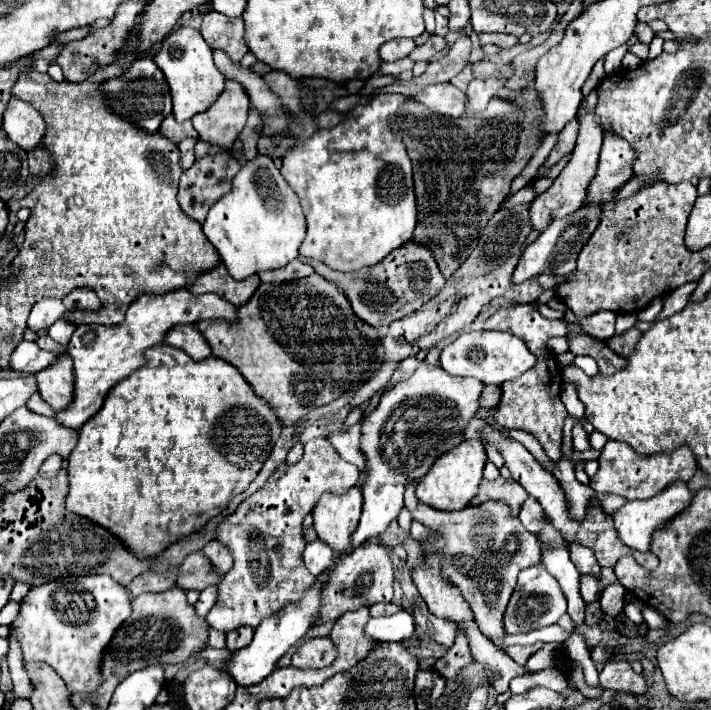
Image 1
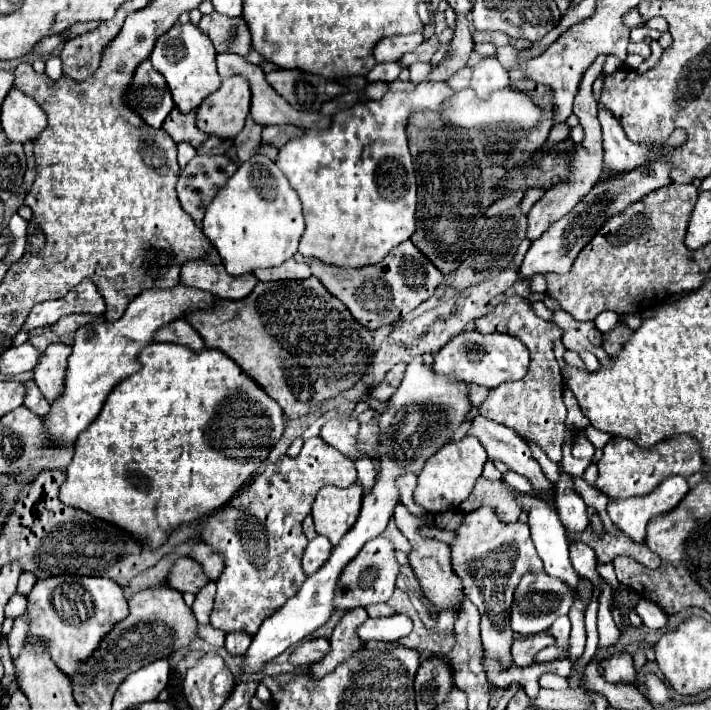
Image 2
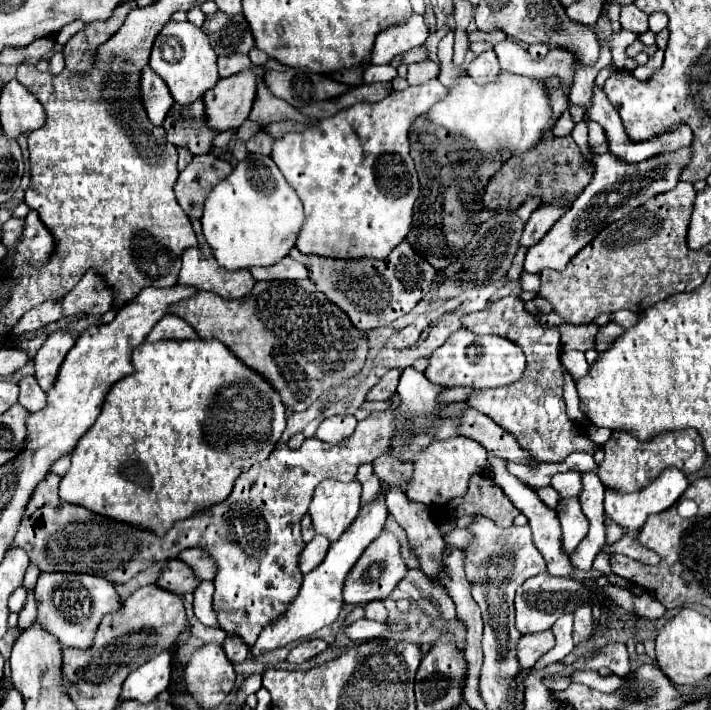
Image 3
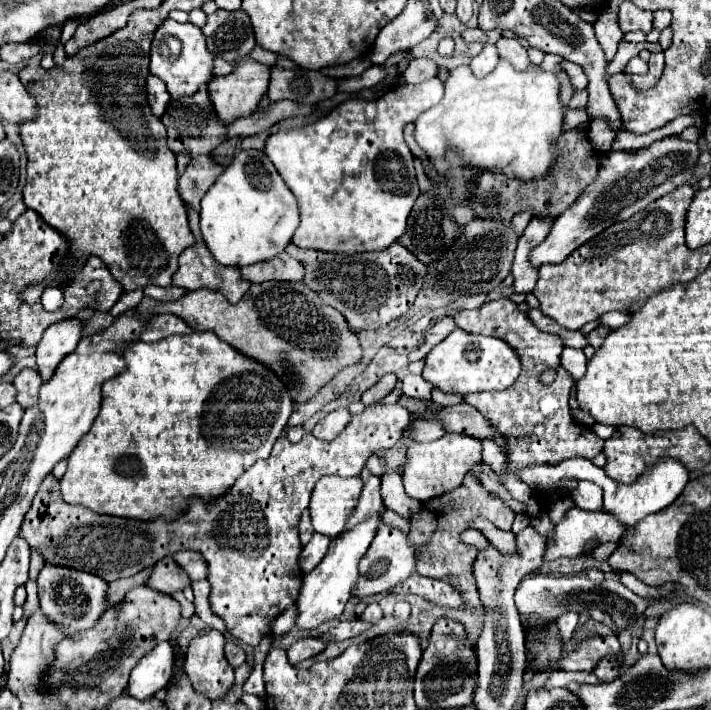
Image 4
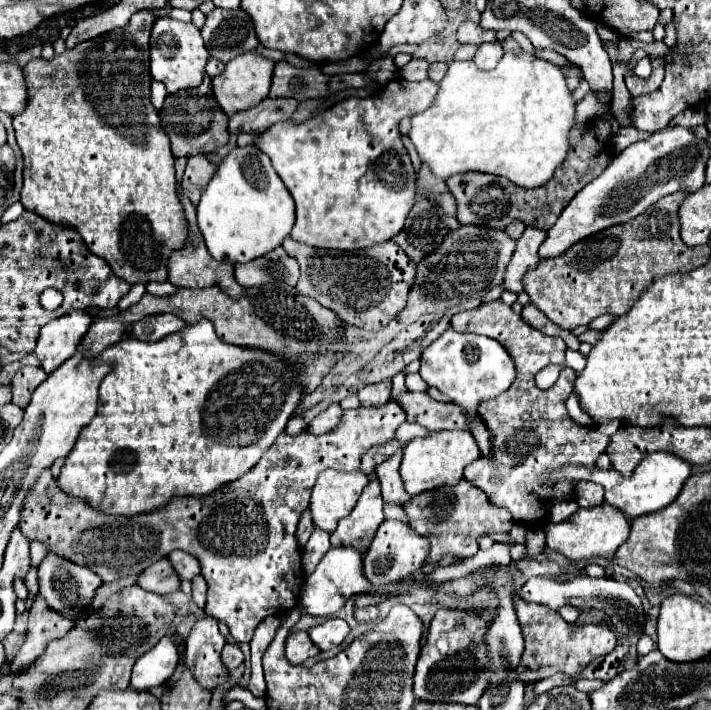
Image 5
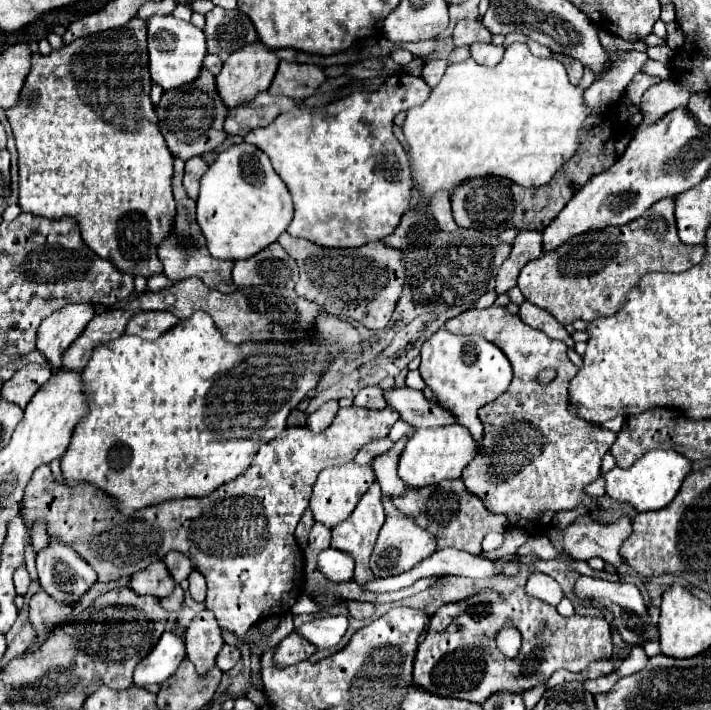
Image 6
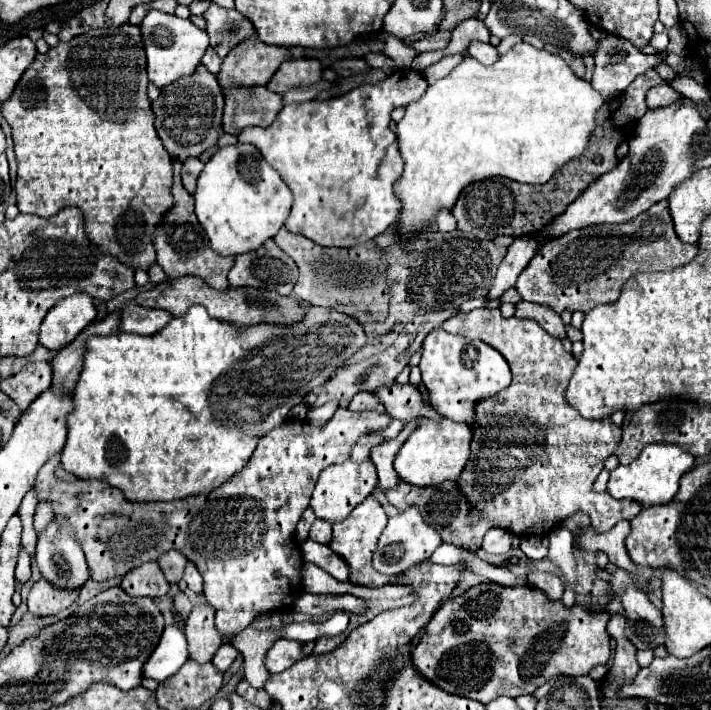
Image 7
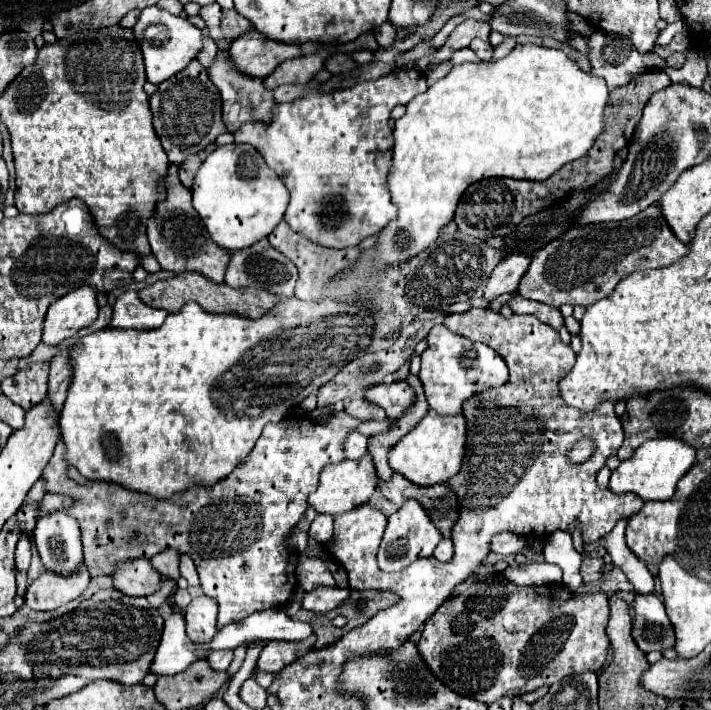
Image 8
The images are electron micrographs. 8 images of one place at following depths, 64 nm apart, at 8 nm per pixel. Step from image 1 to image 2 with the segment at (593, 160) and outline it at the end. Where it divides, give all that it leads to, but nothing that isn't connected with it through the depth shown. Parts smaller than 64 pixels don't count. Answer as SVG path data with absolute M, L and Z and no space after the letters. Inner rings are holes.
M606 56L596 60L596 64L592 64L592 68L584 74L584 80L580 84L580 92L576 94L576 100L574 100L574 114L578 116L580 126L584 128L584 140L580 144L576 144L576 150L574 150L574 156L572 156L572 162L570 162L570 174L564 182L558 182L556 186L548 188L546 194L528 212L528 234L526 234L528 240L540 238L552 222L566 216L592 190L592 186L600 178L600 172L602 172L602 128L600 128L600 122L598 122L598 104L592 98L592 82L602 72L604 60L606 60Z

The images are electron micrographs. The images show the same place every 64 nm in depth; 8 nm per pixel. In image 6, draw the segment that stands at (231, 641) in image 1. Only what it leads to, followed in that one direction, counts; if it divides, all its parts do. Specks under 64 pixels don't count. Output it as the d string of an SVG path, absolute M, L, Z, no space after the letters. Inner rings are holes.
M224 644L224 648L220 650L220 654L218 654L218 658L216 658L216 664L218 664L218 668L220 668L222 672L228 672L230 668L236 666L238 660L240 660L240 650L238 650L236 646Z

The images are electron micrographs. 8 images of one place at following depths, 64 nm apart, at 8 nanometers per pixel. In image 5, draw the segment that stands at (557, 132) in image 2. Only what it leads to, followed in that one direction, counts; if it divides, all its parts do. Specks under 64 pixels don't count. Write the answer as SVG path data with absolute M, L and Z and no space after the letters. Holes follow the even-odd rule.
M590 92L582 102L576 104L576 118L574 118L574 124L592 122L594 118L604 116L606 112L608 112L608 108L596 100L596 94L594 94L594 92Z

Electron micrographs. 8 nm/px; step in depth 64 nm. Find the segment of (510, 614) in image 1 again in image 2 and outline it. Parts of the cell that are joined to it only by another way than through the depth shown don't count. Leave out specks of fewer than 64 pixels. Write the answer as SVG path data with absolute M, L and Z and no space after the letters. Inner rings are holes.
M528 572L522 576L514 592L514 602L510 608L510 628L514 628L514 632L520 634L544 632L552 626L552 622L558 616L568 614L570 604L572 604L572 594L560 580L548 576L546 572Z

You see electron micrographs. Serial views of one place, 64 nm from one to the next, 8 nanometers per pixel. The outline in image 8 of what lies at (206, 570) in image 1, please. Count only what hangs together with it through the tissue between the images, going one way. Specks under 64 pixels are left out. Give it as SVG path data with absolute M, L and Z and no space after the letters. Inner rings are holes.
M140 558L128 564L120 564L114 572L114 588L126 596L148 596L162 588L160 574L152 568L150 560Z

